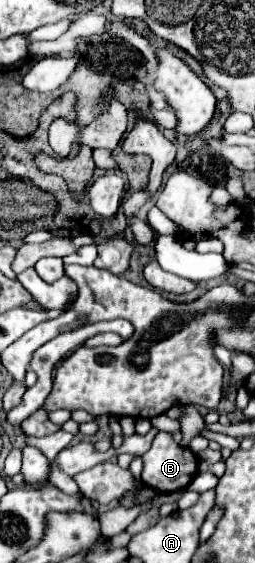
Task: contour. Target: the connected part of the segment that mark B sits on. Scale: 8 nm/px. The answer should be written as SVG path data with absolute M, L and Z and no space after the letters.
M161 431L153 447L141 457L143 481L159 493L183 491L195 477L199 461L189 447L175 443L171 433Z

